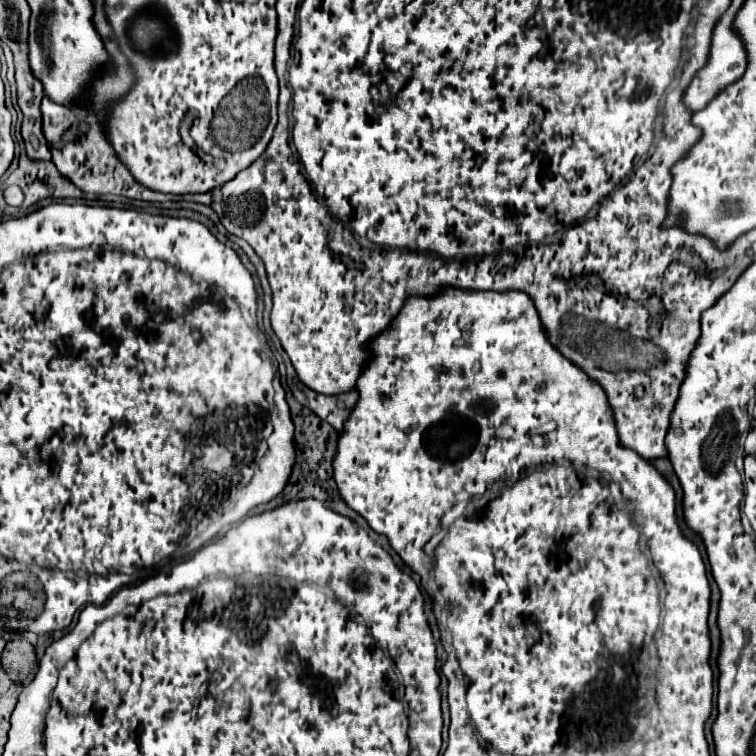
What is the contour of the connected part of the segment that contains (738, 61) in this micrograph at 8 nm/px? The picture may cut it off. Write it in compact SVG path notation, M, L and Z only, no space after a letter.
M728 7L728 13L722 15L722 19L716 23L708 65L702 71L698 71L698 75L694 77L694 81L690 83L690 87L684 93L684 101L692 111L704 109L720 93L720 89L726 89L726 85L732 85L734 81L738 81L738 77L742 77L742 73L746 71L746 47L742 45L742 37L738 37L738 33L734 33L736 13L738 13L738 9Z

